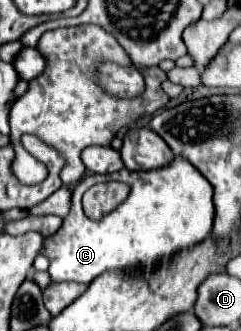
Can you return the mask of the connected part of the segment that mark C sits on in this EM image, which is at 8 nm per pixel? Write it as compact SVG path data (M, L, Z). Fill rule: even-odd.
M174 158L172 166L166 166L166 168L162 168L162 170L152 170L152 172L130 172L130 170L122 168L122 170L118 170L118 172L114 172L114 174L104 174L104 176L102 176L102 174L94 174L94 176L82 178L82 180L78 182L78 186L74 188L74 192L72 192L72 210L70 210L70 214L64 218L62 230L58 230L58 234L52 234L50 238L46 238L46 242L44 242L44 252L42 252L42 254L46 254L46 256L50 258L50 268L48 268L48 272L50 272L50 276L52 276L54 282L66 282L66 280L72 280L72 282L90 284L96 276L100 276L100 274L104 274L104 272L146 274L146 272L158 270L158 268L160 268L162 264L166 264L174 254L184 252L184 250L188 250L188 248L192 248L192 246L204 242L204 240L210 236L210 232L212 232L212 222L214 222L214 202L212 202L212 186L210 186L210 182L208 182L206 178L202 178L202 174L198 174L198 170L194 170L194 166L190 166L184 158ZM110 180L126 182L126 184L130 186L130 196L120 204L120 208L116 208L114 212L110 212L110 214L104 216L102 220L96 222L96 220L86 218L86 214L84 214L84 210L82 210L82 194L84 194L90 186L94 186L94 184L98 184L98 182L110 182Z

